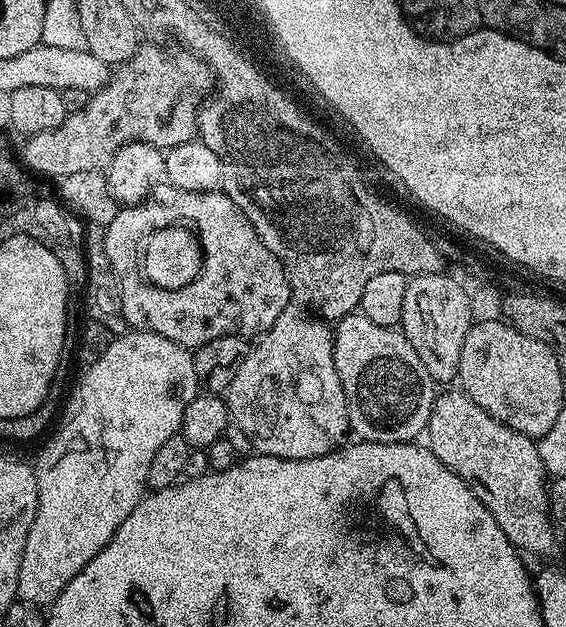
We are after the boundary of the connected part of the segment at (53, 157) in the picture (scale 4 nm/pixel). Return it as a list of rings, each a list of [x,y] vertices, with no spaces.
[[[139,45],[134,55],[127,62],[121,63],[99,90],[91,93],[88,104],[84,104],[80,112],[67,114],[56,129],[31,134],[23,141],[26,143],[22,150],[20,146],[20,158],[27,171],[38,176],[47,174],[51,180],[57,180],[72,172],[105,171],[114,153],[129,142],[147,142],[159,148],[169,148],[191,141],[198,125],[200,99],[211,89],[212,74],[203,59],[185,48],[179,51],[179,54],[173,54],[158,46]]]

